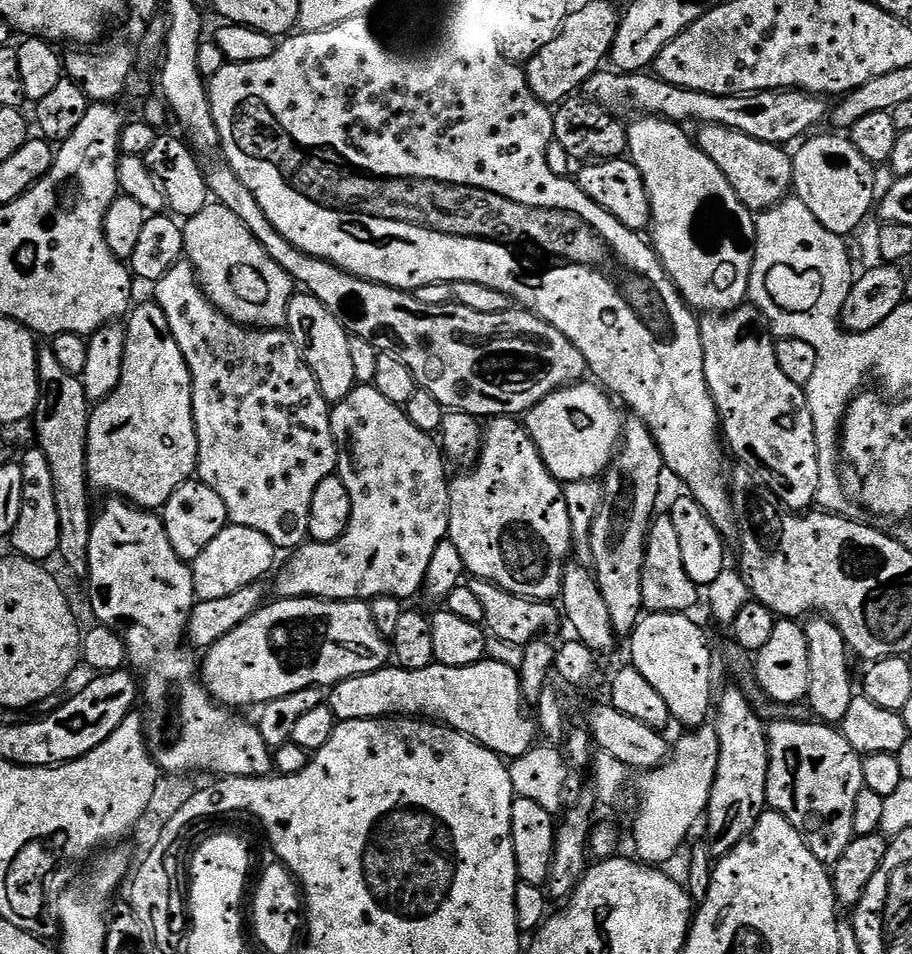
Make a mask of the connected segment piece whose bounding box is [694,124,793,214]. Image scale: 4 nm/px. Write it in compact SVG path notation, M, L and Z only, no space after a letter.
M718 124L703 125L699 131L700 133L695 133L694 136L696 143L704 151L706 158L710 158L710 162L714 162L714 166L718 166L718 170L722 170L722 174L726 174L730 186L734 186L734 194L738 194L741 202L747 208L751 208L753 213L759 214L789 199L790 193L793 191L792 156L784 153L787 151L781 145L758 142L758 138L750 138L750 134L742 134L738 130L730 130L726 126Z

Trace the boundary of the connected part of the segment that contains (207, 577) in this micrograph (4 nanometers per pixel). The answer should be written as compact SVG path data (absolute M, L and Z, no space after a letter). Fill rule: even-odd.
M237 524L224 528L222 534L218 534L218 538L214 538L214 542L210 542L210 546L206 546L206 550L202 550L202 554L198 554L198 558L191 561L190 567L197 601L226 598L226 594L234 594L234 590L242 590L242 586L261 583L265 579L263 576L271 570L276 555L278 555L278 549L270 542L270 538L266 538L266 534Z

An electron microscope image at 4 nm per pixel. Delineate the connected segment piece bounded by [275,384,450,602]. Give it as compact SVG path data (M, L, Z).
M361 384L353 388L350 394L346 394L346 398L342 398L334 405L331 409L331 414L332 433L336 439L336 447L338 449L338 475L340 481L346 486L346 490L350 490L352 495L352 517L346 526L346 530L334 542L326 542L325 544L305 542L289 555L292 557L289 558L288 565L281 570L280 577L276 580L275 595L282 600L303 600L307 598L309 600L362 600L365 602L377 600L380 596L393 596L401 600L401 602L408 602L408 599L419 588L421 591L425 587L428 571L430 570L430 562L434 558L434 550L438 550L438 546L448 534L450 475L448 476L447 470L444 469L444 464L446 465L445 453L442 451L441 445L429 433L423 432L410 420L401 405L390 402L390 398L385 398L371 384Z

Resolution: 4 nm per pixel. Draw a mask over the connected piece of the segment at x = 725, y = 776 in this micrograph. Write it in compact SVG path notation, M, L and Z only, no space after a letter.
M735 686L726 688L725 694L718 699L714 712L721 752L706 813L706 821L708 820L706 843L711 855L719 858L727 852L732 852L734 846L738 846L738 842L742 842L742 838L746 838L746 834L754 830L758 818L766 810L768 729L761 713L755 712L742 690Z

